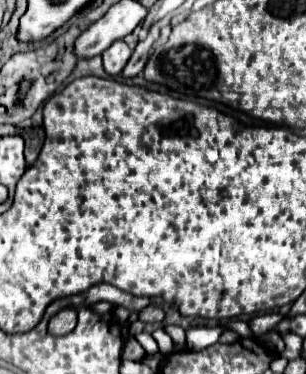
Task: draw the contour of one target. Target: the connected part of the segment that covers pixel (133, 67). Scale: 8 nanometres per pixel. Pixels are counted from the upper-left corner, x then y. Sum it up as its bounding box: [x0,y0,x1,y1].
[124,22,164,76]

